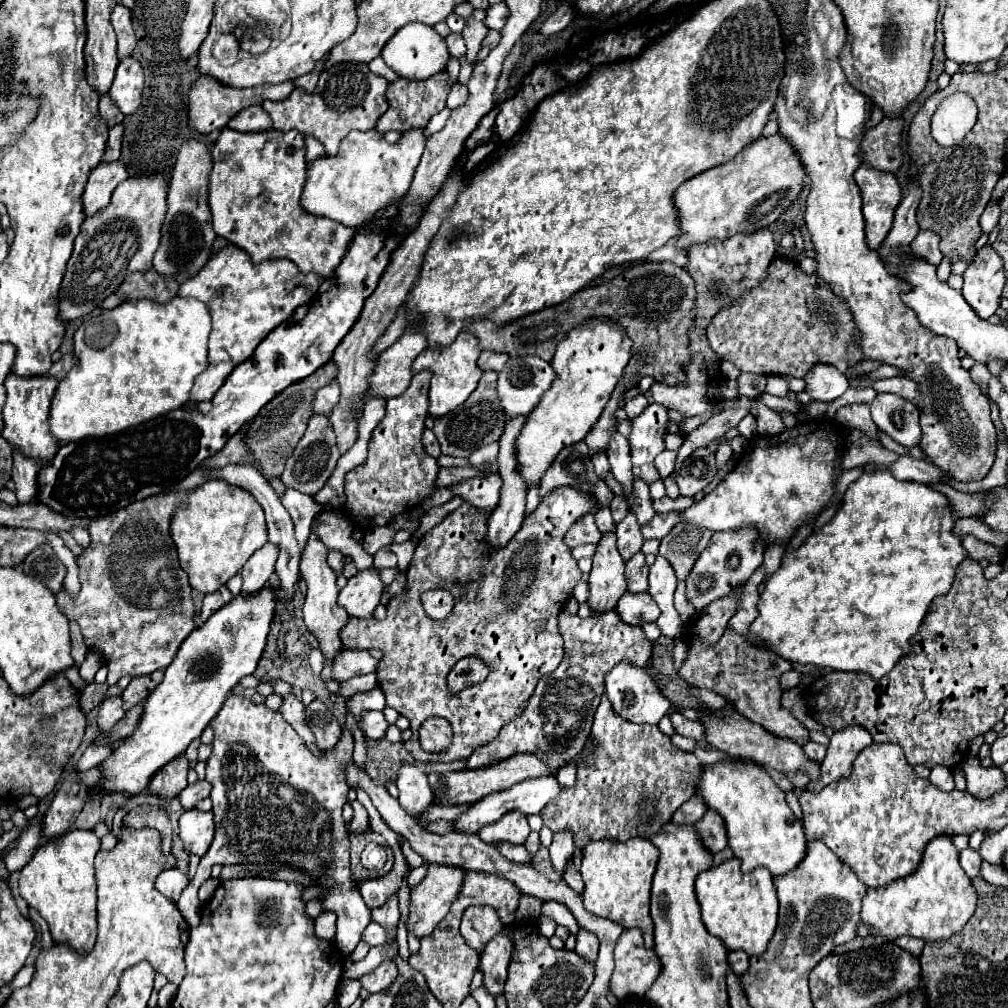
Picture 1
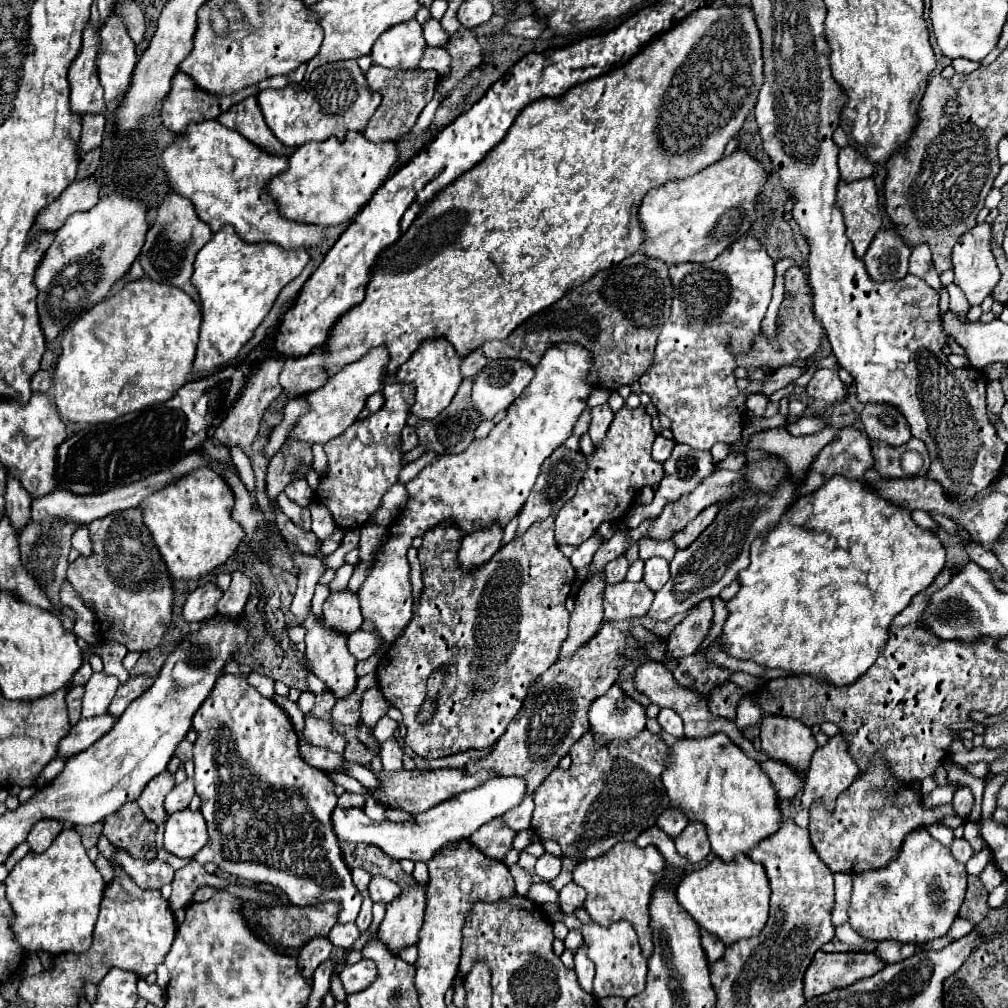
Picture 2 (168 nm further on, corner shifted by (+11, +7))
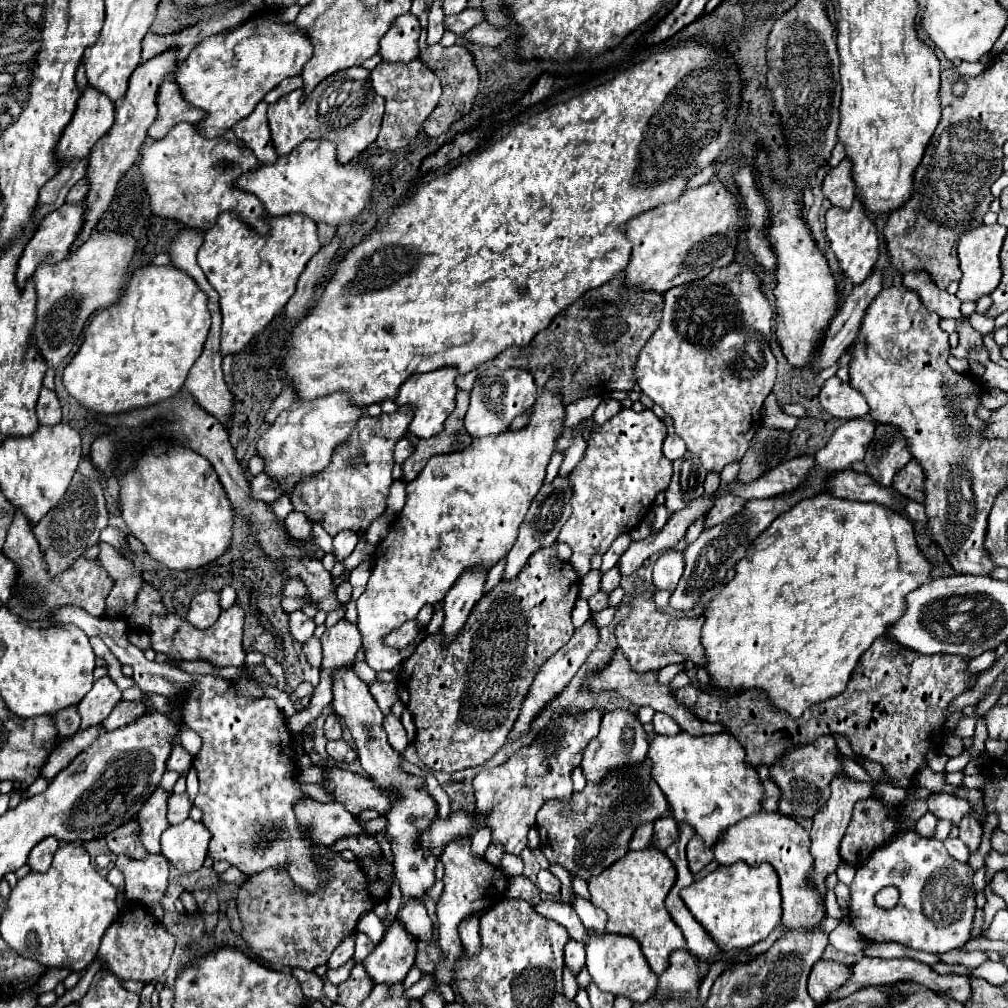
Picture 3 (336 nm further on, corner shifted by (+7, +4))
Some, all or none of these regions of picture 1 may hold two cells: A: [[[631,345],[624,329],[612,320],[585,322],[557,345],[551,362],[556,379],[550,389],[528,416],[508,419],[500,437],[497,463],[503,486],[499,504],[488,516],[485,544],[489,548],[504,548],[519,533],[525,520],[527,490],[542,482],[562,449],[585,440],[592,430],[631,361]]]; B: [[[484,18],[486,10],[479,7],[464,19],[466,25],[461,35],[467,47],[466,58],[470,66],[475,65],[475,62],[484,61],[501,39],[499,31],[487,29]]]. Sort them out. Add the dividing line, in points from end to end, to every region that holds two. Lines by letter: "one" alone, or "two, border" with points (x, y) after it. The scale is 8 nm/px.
A: two, border (526, 416), (514, 441), (514, 456), (517, 471), (527, 489)
B: two, border (489, 30), (481, 40), (475, 57), (476, 61)

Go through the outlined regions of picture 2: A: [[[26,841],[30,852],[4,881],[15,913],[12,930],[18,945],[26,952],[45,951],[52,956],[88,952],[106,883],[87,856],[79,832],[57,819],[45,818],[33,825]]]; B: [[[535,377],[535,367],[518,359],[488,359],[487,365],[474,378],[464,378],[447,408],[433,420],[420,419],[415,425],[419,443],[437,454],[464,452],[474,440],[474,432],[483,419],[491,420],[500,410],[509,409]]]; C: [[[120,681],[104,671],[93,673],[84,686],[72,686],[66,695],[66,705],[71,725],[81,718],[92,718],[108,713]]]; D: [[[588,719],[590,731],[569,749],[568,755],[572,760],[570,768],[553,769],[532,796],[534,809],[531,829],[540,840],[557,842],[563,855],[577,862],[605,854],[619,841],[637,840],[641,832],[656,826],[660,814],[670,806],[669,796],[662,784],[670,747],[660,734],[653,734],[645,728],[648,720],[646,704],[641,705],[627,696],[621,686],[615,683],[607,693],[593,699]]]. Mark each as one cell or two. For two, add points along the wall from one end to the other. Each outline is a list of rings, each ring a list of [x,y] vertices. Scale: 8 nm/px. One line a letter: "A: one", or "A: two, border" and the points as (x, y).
A: two, border (65, 825), (45, 849), (39, 852), (30, 851)
B: two, border (474, 378), (471, 386), (472, 404), (483, 418)
C: two, border (84, 686), (81, 698), (82, 717)
D: two, border (645, 728), (627, 740), (610, 740), (603, 744), (596, 739), (590, 730)

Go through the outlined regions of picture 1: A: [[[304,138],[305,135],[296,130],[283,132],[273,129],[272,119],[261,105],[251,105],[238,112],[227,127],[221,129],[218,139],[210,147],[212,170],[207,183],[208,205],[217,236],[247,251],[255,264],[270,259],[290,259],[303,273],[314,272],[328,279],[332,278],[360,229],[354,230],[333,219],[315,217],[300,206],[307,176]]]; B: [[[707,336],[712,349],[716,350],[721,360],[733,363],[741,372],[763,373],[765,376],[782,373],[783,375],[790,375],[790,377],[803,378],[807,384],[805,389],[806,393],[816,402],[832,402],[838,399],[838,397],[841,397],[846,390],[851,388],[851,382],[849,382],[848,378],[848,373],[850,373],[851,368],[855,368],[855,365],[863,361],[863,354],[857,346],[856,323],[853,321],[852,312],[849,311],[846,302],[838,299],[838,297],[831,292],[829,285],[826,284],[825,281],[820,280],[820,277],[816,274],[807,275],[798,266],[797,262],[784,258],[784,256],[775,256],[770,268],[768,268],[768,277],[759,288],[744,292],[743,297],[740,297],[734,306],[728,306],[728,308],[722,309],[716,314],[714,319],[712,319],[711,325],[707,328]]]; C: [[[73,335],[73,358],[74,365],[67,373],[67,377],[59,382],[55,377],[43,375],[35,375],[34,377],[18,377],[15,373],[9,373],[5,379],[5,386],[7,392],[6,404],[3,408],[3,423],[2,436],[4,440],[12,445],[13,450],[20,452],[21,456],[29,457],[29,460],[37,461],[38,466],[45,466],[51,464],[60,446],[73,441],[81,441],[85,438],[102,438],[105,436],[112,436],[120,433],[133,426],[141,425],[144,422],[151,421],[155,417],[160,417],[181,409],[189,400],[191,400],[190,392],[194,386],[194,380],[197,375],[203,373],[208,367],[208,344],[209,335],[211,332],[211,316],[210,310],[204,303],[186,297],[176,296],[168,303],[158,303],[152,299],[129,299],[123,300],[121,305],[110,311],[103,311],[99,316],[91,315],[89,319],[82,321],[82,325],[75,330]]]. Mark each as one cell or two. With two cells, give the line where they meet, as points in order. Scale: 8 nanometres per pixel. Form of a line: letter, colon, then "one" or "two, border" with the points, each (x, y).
A: two, border (227, 126), (236, 131), (253, 133), (272, 129)
B: two, border (847, 375), (831, 364), (818, 363), (803, 378)
C: two, border (59, 382), (50, 401), (48, 422), (50, 432), (61, 444)

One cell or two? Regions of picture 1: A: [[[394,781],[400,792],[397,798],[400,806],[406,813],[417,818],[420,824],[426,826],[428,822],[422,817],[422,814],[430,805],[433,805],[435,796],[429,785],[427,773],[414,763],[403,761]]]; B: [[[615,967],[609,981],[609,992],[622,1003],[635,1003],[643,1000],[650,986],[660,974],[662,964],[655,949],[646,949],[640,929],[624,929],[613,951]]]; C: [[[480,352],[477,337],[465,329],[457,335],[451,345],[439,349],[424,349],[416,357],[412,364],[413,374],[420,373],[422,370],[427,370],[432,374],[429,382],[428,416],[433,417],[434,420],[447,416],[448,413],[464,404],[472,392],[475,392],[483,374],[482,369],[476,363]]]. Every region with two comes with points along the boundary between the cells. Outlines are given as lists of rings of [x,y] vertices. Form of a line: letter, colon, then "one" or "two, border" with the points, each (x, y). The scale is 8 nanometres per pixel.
A: one
B: one
C: one

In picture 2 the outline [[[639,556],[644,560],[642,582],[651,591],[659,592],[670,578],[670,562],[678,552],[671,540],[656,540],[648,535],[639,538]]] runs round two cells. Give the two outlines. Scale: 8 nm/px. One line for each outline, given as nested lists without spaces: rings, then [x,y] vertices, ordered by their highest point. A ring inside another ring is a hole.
[[[648,535],[639,538],[637,544],[639,556],[642,560],[661,557],[670,563],[678,552],[677,547],[671,543],[671,540],[656,540],[656,538],[650,538]]]
[[[652,557],[644,560],[642,582],[645,582],[651,591],[659,592],[666,586],[670,578],[670,563],[661,557]]]

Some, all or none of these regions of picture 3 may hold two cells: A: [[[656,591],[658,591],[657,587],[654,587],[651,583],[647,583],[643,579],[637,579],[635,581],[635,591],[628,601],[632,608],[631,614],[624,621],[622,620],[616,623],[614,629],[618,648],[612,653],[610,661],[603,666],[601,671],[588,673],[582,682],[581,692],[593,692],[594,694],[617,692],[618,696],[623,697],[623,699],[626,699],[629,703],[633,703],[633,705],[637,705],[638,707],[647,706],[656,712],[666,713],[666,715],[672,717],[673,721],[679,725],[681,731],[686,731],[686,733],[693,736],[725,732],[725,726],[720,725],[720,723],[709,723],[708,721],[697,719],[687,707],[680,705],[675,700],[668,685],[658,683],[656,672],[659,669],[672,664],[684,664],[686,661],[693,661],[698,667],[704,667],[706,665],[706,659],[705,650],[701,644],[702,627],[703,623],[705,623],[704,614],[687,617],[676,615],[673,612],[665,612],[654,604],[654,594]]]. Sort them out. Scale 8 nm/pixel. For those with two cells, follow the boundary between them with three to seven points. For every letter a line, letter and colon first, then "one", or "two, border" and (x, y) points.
A: two, border (618, 648), (628, 664), (637, 672), (655, 672)

